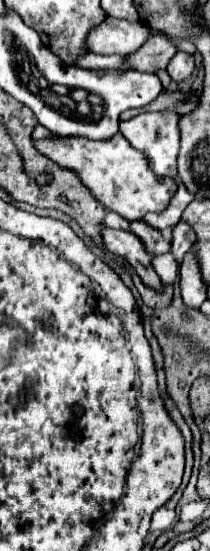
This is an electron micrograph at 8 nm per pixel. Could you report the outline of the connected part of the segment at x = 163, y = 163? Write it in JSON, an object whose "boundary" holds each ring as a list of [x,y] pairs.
{"boundary":[[[159,111],[159,113],[139,113],[129,121],[121,121],[119,125],[121,135],[147,157],[151,171],[159,177],[177,177],[177,153],[179,153],[177,121],[179,115],[175,111]]]}

